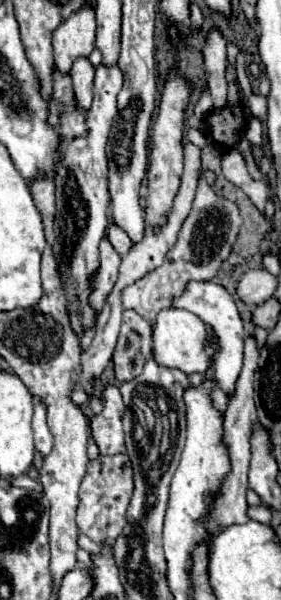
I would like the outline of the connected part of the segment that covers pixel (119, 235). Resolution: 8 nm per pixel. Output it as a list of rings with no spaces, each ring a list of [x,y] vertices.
[[[111,225],[109,231],[107,231],[107,237],[111,241],[111,245],[115,247],[115,251],[125,257],[127,251],[133,247],[133,241],[127,237],[127,233],[123,229],[119,229],[119,225]]]

